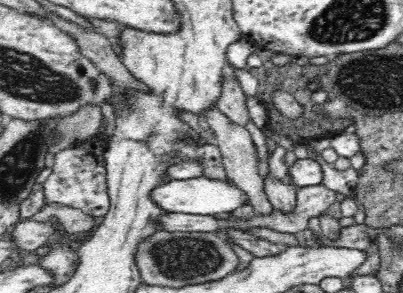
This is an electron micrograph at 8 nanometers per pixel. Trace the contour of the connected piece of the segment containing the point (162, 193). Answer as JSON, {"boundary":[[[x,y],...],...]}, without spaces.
{"boundary":[[[197,177],[185,180],[168,180],[152,190],[151,198],[165,212],[182,212],[186,214],[215,215],[230,213],[249,203],[249,197],[244,190],[238,188],[233,181],[222,181],[208,177]]]}

